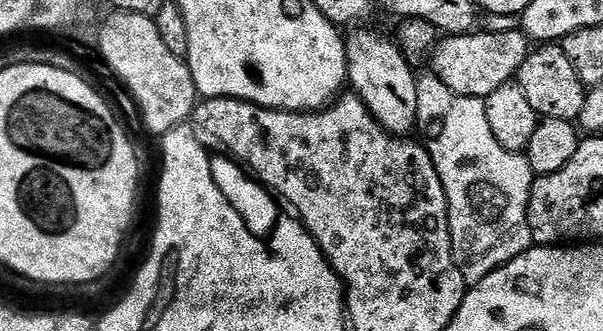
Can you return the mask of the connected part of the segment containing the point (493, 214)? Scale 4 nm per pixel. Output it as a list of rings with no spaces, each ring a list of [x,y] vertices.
[[[427,72],[419,78],[419,121],[418,129],[423,129],[422,141],[427,147],[429,156],[437,168],[437,176],[441,176],[441,184],[447,197],[449,212],[449,228],[451,229],[451,251],[455,257],[457,268],[461,272],[464,283],[474,284],[489,276],[491,270],[503,266],[519,254],[531,249],[531,230],[527,227],[527,209],[531,186],[536,175],[526,153],[511,154],[501,144],[497,144],[497,136],[489,129],[489,116],[485,116],[486,101],[481,98],[457,96],[435,77]]]

